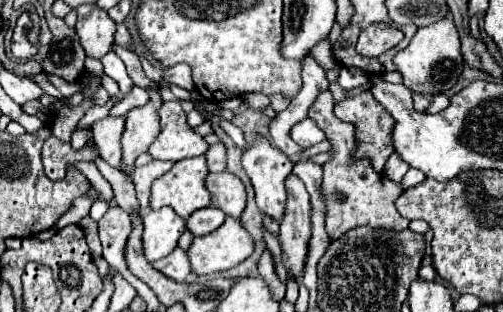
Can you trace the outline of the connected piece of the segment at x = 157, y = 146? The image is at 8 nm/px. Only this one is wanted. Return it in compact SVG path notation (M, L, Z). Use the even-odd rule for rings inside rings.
M179 100L163 102L159 108L161 116L161 134L149 148L149 154L155 160L171 160L179 162L189 156L201 156L209 150L209 144L203 136L199 136L191 126L187 126L187 118Z

